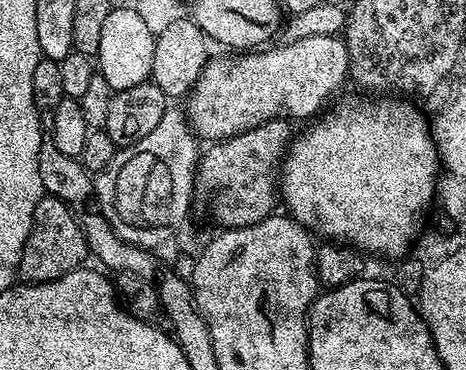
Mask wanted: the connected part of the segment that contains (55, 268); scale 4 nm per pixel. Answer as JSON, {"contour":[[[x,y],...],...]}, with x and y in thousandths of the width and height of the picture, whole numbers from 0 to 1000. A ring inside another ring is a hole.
{"contour":[[[86,535],[82,562],[73,562],[69,624],[43,695],[41,749],[60,768],[124,757],[124,746],[142,746],[142,735],[174,727],[182,716],[180,695],[187,700],[191,686],[189,651],[180,646],[157,559],[142,554],[129,535]]]}

